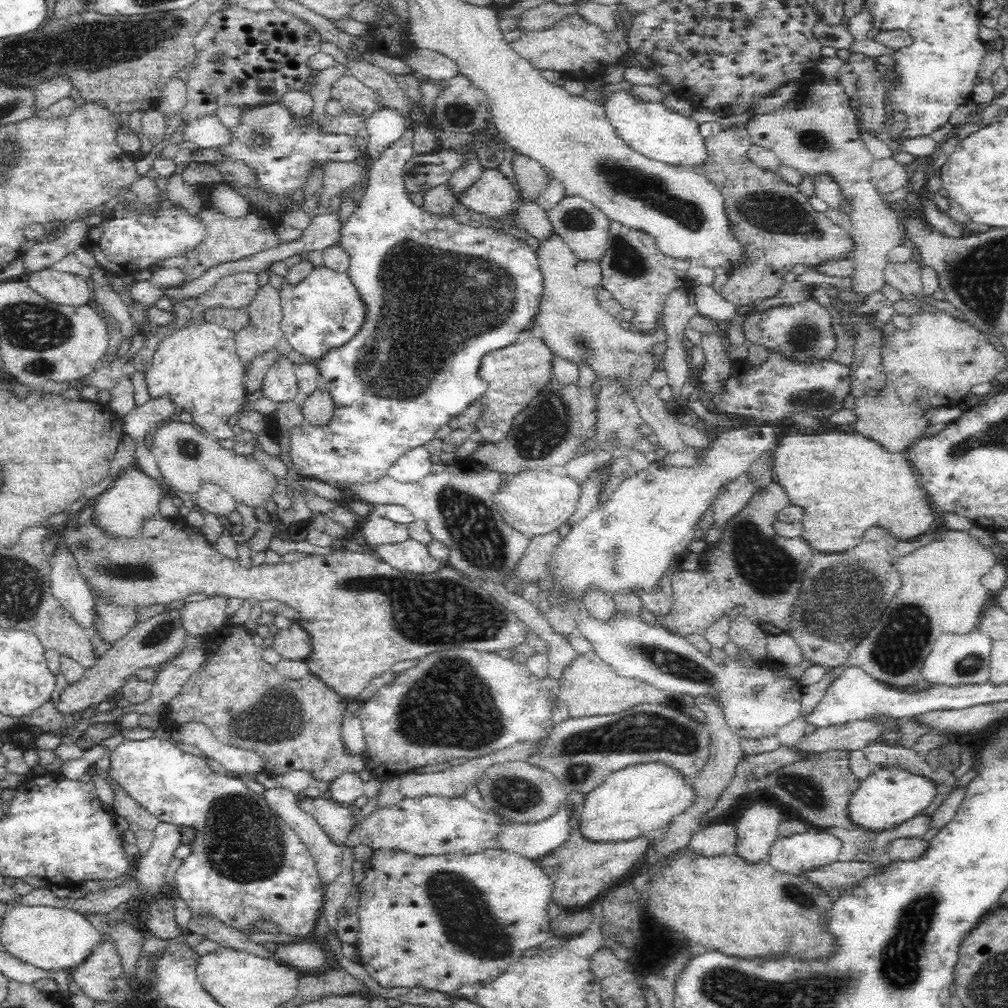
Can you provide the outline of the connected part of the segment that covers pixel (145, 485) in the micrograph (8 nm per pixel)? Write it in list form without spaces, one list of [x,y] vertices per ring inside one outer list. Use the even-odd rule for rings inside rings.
[[[137,465],[127,468],[94,503],[94,516],[97,522],[111,536],[136,536],[140,532],[144,517],[158,511],[158,500],[167,490],[158,482],[142,472]]]

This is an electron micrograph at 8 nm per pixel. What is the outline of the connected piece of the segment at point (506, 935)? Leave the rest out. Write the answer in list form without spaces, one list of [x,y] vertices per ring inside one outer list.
[[[380,847],[373,849],[373,854],[363,863],[364,879],[359,888],[360,929],[356,948],[360,953],[360,964],[370,977],[384,988],[422,986],[440,991],[450,998],[467,997],[475,1000],[479,988],[490,984],[496,976],[500,976],[513,961],[520,960],[523,952],[538,947],[552,935],[550,934],[548,904],[551,901],[552,881],[543,873],[541,866],[533,859],[518,853],[503,851],[499,847],[486,847],[475,853],[450,851],[427,855],[416,855],[404,849]]]

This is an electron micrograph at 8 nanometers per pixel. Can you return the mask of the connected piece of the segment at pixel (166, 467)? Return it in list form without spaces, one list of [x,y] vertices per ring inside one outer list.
[[[172,417],[162,422],[152,435],[152,445],[149,449],[156,458],[164,484],[172,489],[172,494],[174,489],[195,496],[200,490],[200,484],[212,482],[226,490],[236,503],[255,508],[264,507],[278,490],[276,477],[253,461],[250,455],[238,455],[234,450],[225,450],[219,440],[200,434],[192,424],[179,422]]]

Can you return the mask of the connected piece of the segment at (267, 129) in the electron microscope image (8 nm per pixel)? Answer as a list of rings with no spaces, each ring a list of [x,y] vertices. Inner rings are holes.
[[[281,102],[272,103],[262,107],[246,108],[240,126],[232,128],[236,140],[228,146],[220,146],[216,150],[230,160],[242,160],[256,175],[256,180],[265,194],[278,194],[278,196],[292,196],[296,189],[304,188],[306,178],[310,176],[310,170],[319,164],[323,170],[323,164],[329,160],[354,161],[361,156],[360,143],[355,142],[352,136],[347,134],[330,134],[324,131],[320,124],[308,120],[304,125],[294,123],[292,114]]]

